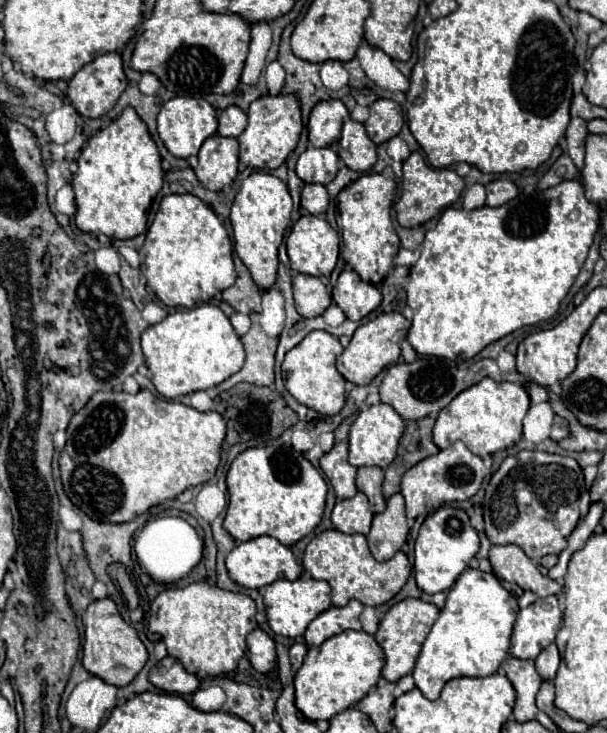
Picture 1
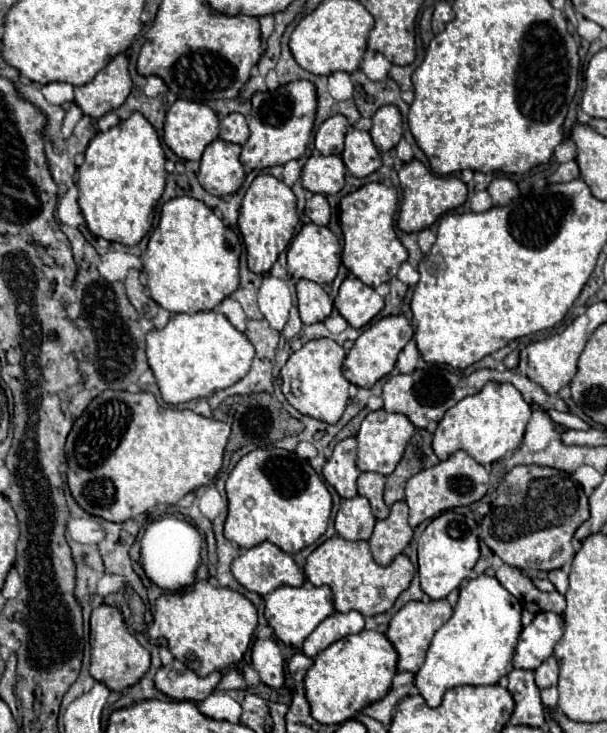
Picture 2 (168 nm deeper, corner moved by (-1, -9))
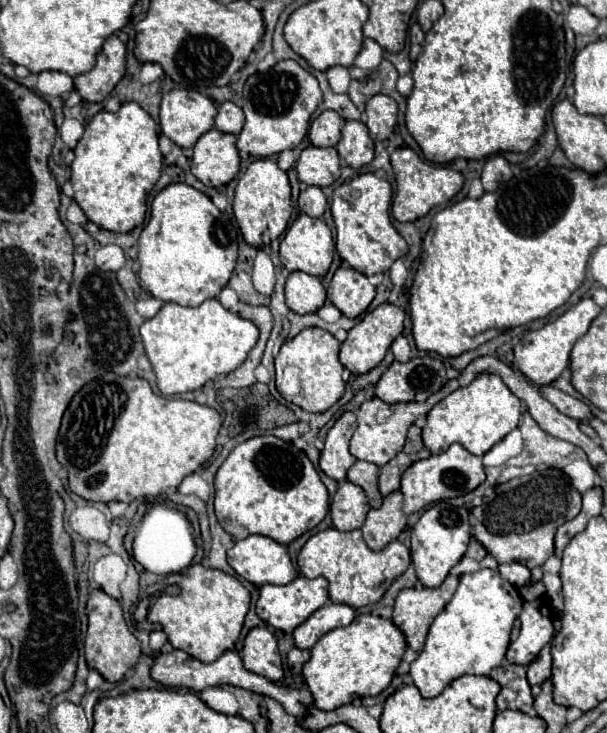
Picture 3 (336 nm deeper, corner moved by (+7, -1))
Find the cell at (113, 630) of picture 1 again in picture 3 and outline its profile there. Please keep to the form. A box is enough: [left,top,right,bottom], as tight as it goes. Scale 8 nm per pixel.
[85,590,141,682]

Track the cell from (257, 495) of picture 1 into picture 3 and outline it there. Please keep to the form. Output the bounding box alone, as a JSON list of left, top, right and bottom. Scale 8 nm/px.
[215,436,329,544]

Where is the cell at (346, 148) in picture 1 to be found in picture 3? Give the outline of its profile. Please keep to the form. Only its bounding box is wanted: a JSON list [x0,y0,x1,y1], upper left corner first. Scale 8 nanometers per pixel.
[337,120,373,168]

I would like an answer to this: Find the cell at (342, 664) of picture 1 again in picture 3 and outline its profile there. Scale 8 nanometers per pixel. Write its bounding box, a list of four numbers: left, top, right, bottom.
[303,614,407,710]

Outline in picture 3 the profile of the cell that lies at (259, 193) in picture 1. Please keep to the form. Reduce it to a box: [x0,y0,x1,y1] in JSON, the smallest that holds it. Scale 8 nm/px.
[233,158,291,248]

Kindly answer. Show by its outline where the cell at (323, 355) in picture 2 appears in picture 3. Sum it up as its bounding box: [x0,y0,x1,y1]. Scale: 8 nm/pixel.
[275,328,345,414]

